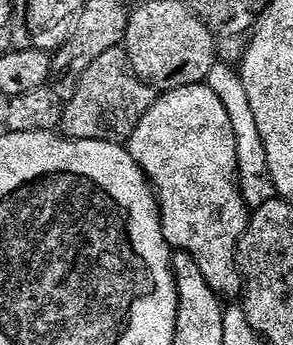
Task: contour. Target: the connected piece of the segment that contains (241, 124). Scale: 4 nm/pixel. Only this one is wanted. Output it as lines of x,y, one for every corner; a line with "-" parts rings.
214,63
208,70
206,85
220,98
224,110
228,110
228,118
232,122
232,134
236,134
236,166
238,167
238,189
242,195
242,200
247,206
257,206
275,199
274,183
268,174
268,162
264,158
264,146
260,142
260,130
256,130
256,117
252,115
252,106
248,106
248,94
244,94
244,82
239,69
232,64

